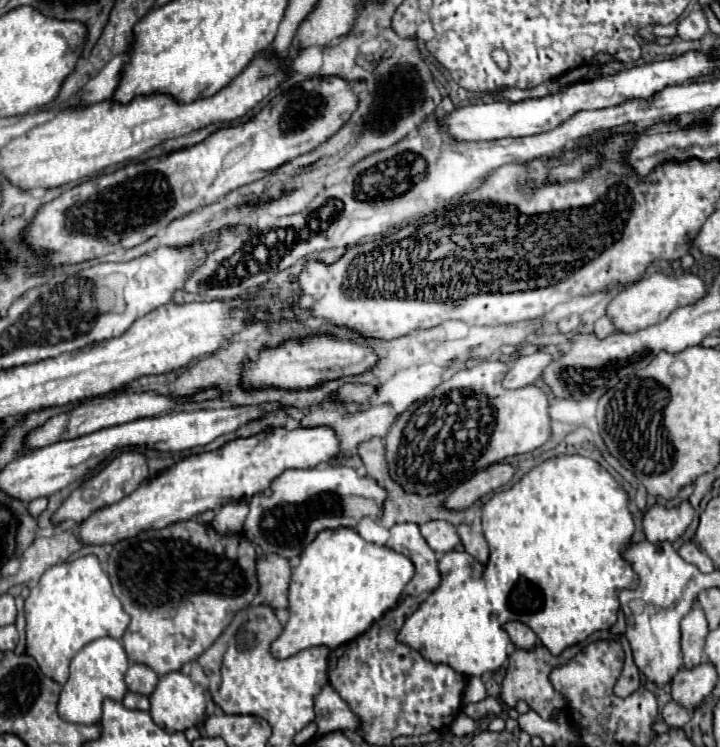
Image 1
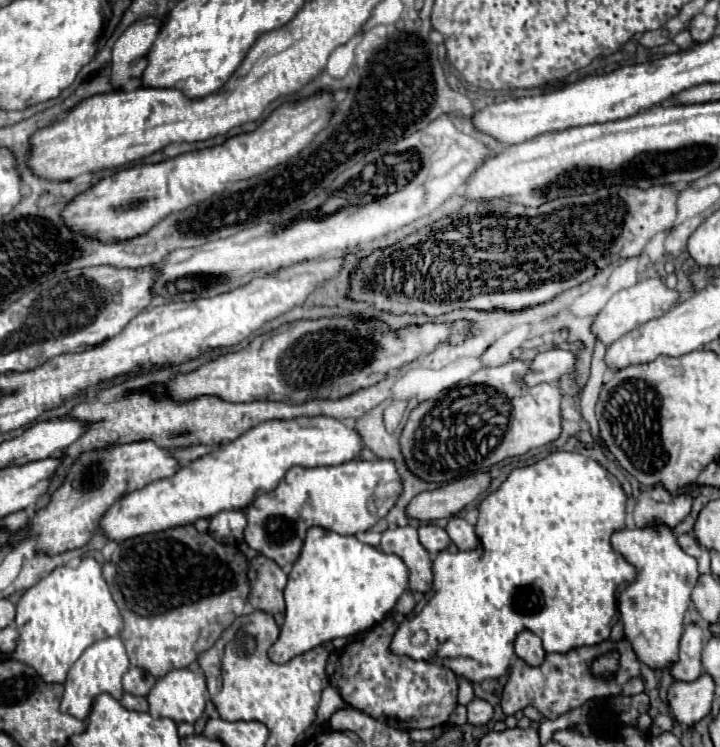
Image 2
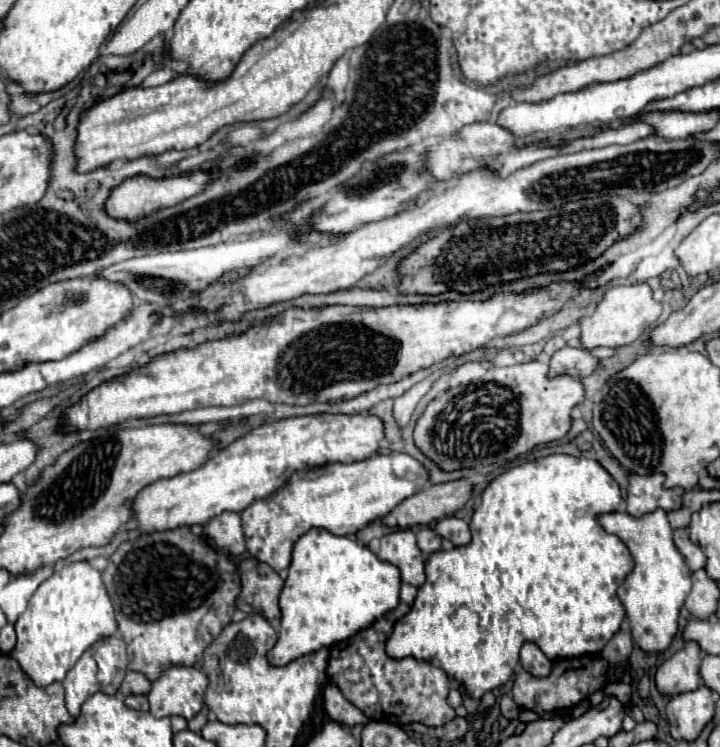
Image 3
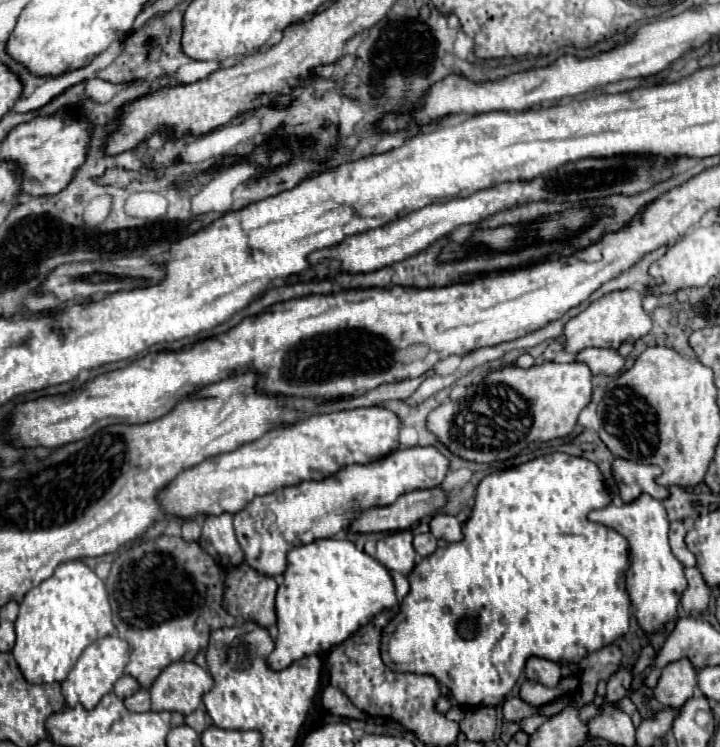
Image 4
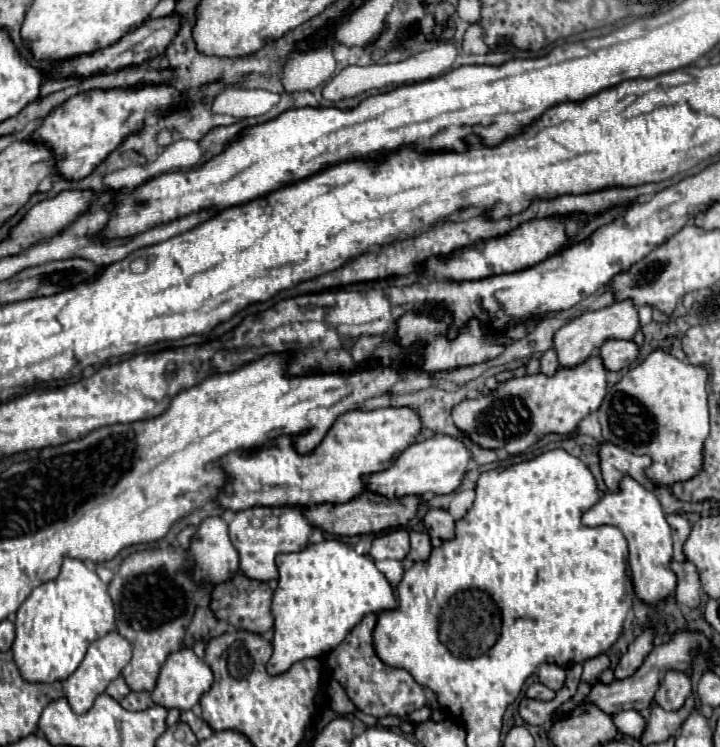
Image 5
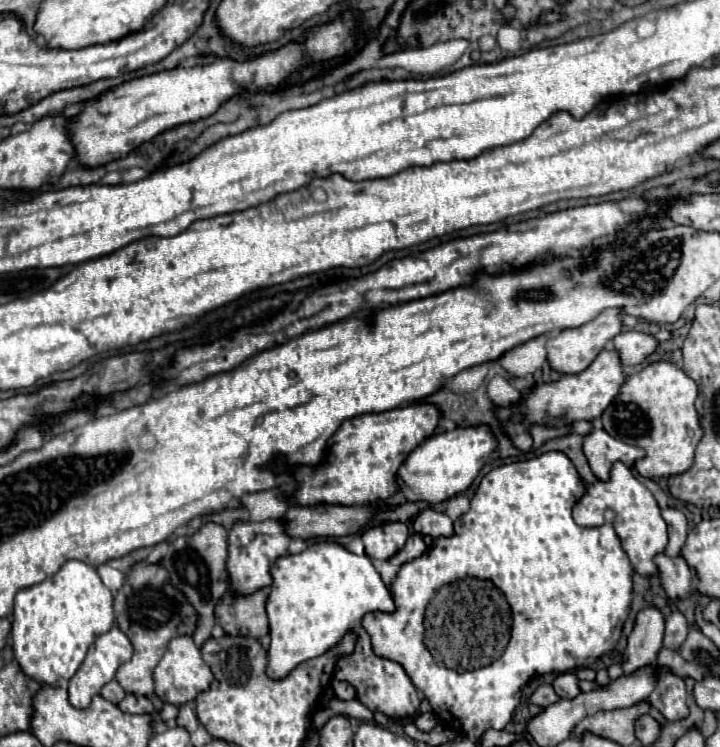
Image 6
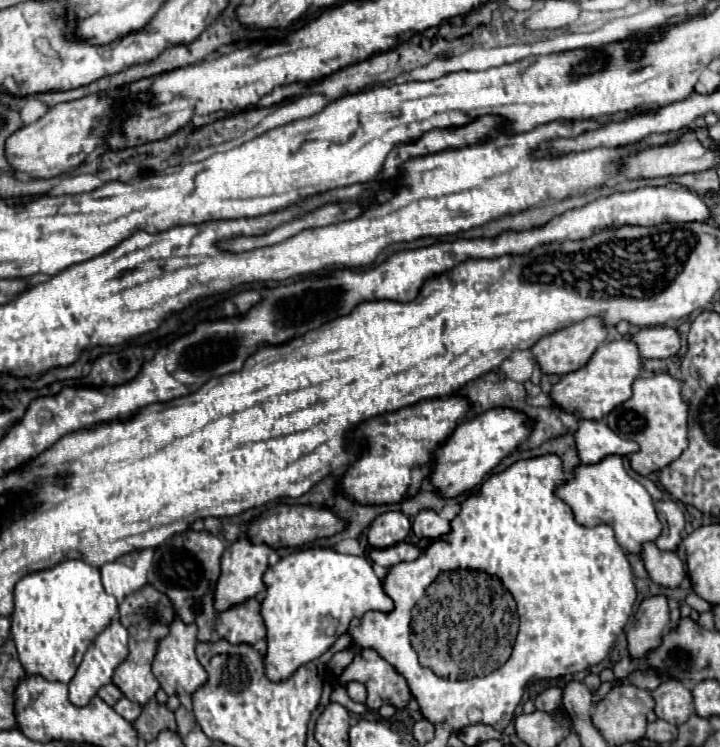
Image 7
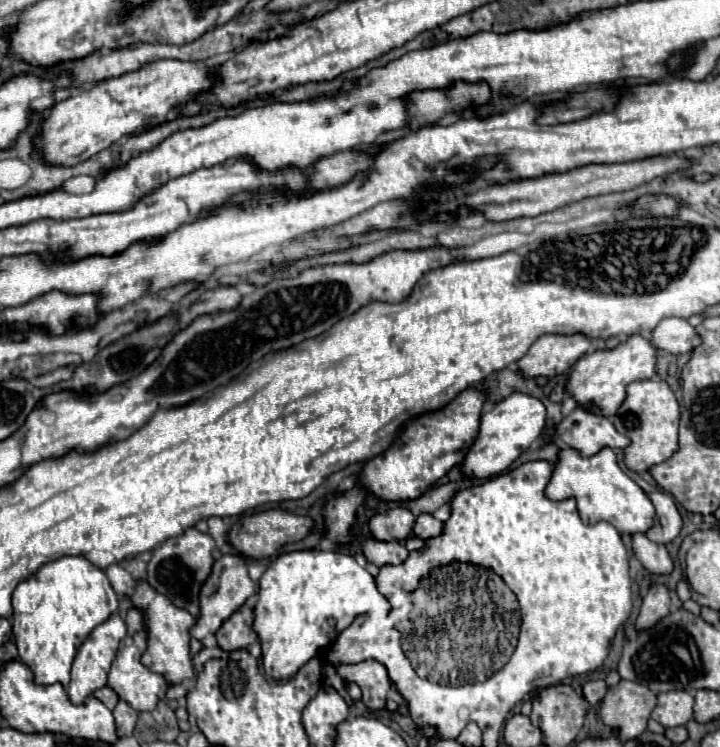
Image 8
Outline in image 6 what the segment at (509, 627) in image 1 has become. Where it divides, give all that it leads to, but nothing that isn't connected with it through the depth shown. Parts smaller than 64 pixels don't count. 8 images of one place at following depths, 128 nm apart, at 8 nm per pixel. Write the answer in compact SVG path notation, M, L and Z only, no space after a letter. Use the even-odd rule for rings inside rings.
M560 674L556 680L554 680L554 690L560 698L576 698L582 690L578 686L578 678L574 674Z

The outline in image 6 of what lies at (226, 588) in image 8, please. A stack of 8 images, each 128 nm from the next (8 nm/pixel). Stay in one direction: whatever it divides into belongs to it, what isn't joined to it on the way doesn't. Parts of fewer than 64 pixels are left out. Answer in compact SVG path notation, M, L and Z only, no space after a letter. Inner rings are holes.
M280 520L264 522L238 522L228 532L228 574L230 574L230 592L256 592L272 584L270 564L284 556L292 538L284 532Z

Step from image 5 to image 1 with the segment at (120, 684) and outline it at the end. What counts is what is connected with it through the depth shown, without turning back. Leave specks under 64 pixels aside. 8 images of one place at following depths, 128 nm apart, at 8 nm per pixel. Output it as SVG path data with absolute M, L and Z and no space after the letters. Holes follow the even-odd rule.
M132 664L126 672L126 686L130 692L148 696L156 688L156 682L158 682L158 676L144 664Z

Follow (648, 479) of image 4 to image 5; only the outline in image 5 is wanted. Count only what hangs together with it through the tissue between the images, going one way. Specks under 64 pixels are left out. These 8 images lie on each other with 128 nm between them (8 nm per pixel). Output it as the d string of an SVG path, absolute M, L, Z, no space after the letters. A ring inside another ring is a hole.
M608 442L600 444L598 456L600 456L602 478L608 486L608 490L618 490L618 482L624 474L632 476L642 486L652 490L652 482L644 476L644 468L650 464L648 456L636 456L636 454L628 452L626 448L620 448L620 446L608 444Z

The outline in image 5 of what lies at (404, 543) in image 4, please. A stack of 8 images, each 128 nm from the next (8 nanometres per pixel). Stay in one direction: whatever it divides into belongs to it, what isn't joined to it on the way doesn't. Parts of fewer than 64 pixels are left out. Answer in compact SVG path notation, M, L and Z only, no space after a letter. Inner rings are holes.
M396 528L396 530L388 530L372 540L370 558L372 560L384 560L384 558L404 560L408 550L410 550L408 532L404 528Z

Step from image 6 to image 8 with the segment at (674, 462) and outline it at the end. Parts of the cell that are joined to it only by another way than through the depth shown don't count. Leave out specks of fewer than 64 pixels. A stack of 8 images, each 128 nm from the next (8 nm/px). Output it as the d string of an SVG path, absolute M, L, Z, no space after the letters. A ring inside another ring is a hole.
M638 380L628 386L628 396L612 418L616 430L630 438L630 446L624 448L624 464L634 472L646 472L650 466L664 462L678 450L678 402L666 382Z

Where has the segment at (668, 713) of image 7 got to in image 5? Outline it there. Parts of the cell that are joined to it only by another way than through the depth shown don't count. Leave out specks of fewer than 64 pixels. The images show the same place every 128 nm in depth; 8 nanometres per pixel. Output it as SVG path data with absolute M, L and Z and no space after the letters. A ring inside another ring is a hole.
M666 672L654 702L658 706L662 706L664 710L680 710L684 706L684 700L688 698L688 694L692 692L692 684L690 678L684 672Z

